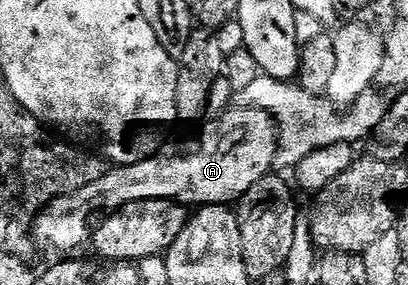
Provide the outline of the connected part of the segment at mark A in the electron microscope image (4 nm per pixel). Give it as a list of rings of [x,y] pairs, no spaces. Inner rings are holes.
[[[231,106],[188,144],[164,147],[154,156],[136,164],[116,165],[101,178],[71,195],[55,199],[35,220],[34,241],[45,248],[67,254],[91,236],[89,218],[103,211],[119,211],[133,202],[171,200],[191,208],[206,205],[232,205],[275,168],[279,130],[275,119],[260,108]]]

